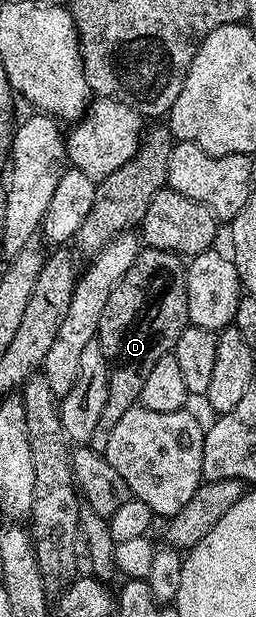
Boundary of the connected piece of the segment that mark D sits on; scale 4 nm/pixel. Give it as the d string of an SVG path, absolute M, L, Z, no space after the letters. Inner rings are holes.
M146 247L145 249L139 250L138 256L136 257L136 261L134 262L134 266L135 266L135 268L138 268L138 269L141 269L141 267L154 267L154 272L152 272L150 276L141 275L141 273L140 273L141 270L138 270L138 269L131 271L128 276L128 288L130 287L131 293L134 295L138 295L138 294L146 295L146 300L144 300L143 303L139 305L138 311L134 307L130 307L127 309L126 315L128 318L130 318L130 320L128 320L127 323L114 323L111 325L110 328L107 329L107 331L106 331L106 328L99 330L99 332L96 336L98 344L100 345L100 349L102 350L102 352L104 353L104 357L106 358L106 362L109 363L109 365L110 365L110 372L108 373L108 401L104 401L104 409L100 413L100 421L96 421L96 429L92 429L92 437L90 438L88 445L89 445L89 447L92 448L92 450L101 451L103 453L106 452L106 450L108 449L108 437L112 437L112 429L116 429L116 421L120 421L120 417L124 417L124 413L128 413L128 409L132 409L133 407L135 407L135 405L139 402L139 400L141 400L142 390L144 389L144 380L147 379L148 372L150 372L152 370L152 365L156 365L156 361L160 361L160 357L164 357L165 355L169 355L169 354L171 354L171 352L173 352L174 346L176 345L176 341L180 337L180 333L182 332L183 329L185 329L188 326L189 321L190 321L190 318L188 317L188 281L186 280L187 264L184 262L183 256L177 255L176 253L172 253L171 251L161 251L160 249L156 249L155 247Z

